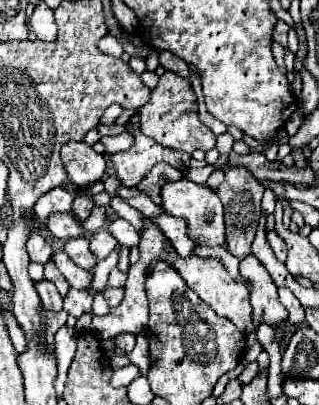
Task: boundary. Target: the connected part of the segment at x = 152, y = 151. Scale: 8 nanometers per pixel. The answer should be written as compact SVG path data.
M132 118L126 124L126 128L134 136L132 148L128 148L124 152L116 152L110 158L112 168L122 186L128 186L128 188L138 186L138 182L144 178L144 174L158 162L166 162L182 172L186 172L190 168L190 154L182 154L178 150L166 150L164 146L158 146L154 140L146 138L140 132L138 118Z

